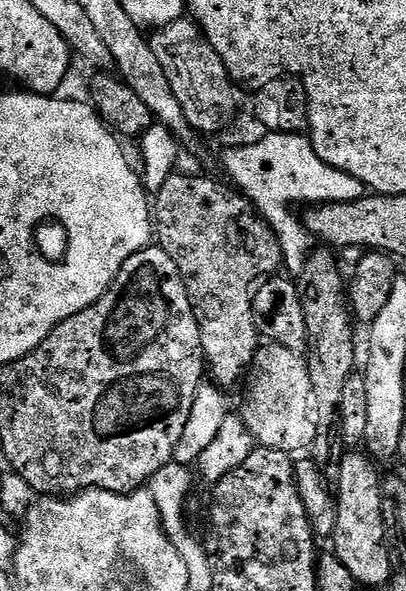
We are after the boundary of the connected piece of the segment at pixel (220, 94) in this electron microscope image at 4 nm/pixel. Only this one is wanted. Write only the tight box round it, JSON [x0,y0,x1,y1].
[150,17,238,136]

